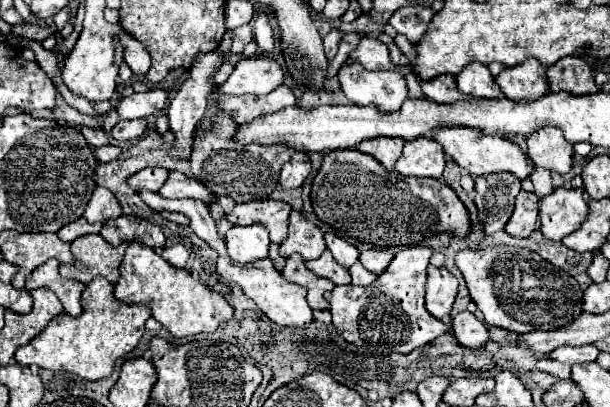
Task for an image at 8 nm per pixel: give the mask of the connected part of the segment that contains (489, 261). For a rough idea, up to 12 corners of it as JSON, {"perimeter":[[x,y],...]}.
{"perimeter":[[460,251],[484,321],[516,335],[584,313],[580,281],[534,251]]}

